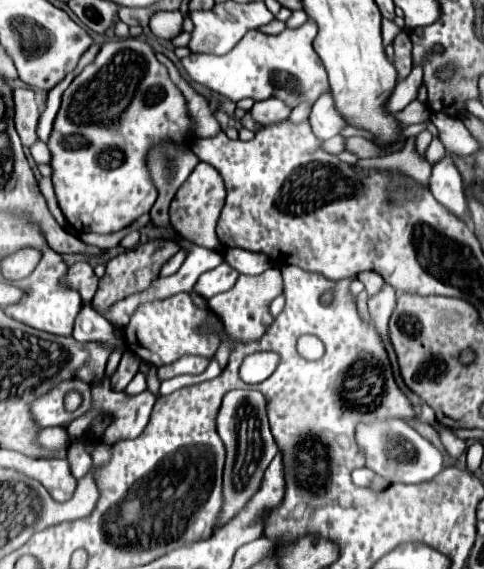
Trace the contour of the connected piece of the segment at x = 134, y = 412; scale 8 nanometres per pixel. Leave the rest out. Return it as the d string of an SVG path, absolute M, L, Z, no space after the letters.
M105 377L93 385L93 399L97 399L97 407L105 407L105 411L117 415L117 419L105 429L105 443L111 445L119 439L135 439L145 429L157 397L145 389L129 399L125 393L115 393Z

